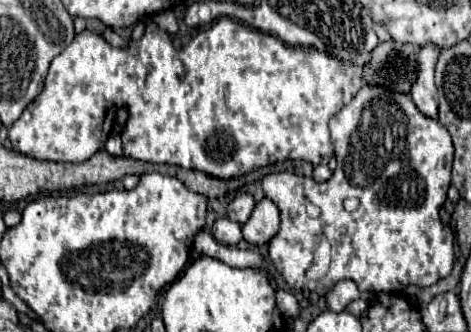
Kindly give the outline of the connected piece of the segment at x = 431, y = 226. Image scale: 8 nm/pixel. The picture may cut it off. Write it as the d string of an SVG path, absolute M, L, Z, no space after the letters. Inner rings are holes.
M365 84L357 96L351 100L351 104L347 104L345 108L341 108L329 122L329 132L331 132L331 138L333 138L333 146L335 146L335 158L337 158L337 170L333 172L333 176L327 180L327 182L317 182L313 180L311 176L302 176L292 172L273 172L273 174L267 174L263 178L263 192L265 196L275 202L275 206L279 208L281 212L281 228L279 232L269 240L269 256L271 256L271 262L273 266L277 268L277 272L285 278L285 282L293 288L293 290L303 290L303 288L309 288L313 292L317 292L319 296L323 296L333 284L337 284L339 280L353 280L357 284L357 288L361 292L391 292L391 290L403 290L405 286L409 284L415 284L415 286L431 286L435 282L439 282L441 278L445 278L451 268L453 268L453 232L447 224L441 222L439 218L439 208L441 204L445 202L447 198L447 188L451 184L451 162L453 162L453 144L451 144L451 136L449 132L445 130L445 126L441 126L439 120L435 118L427 118L425 114L421 114L417 110L417 106L413 104L411 96L409 94L397 94L397 92L391 92L391 90L385 90L383 86L369 86ZM349 198L357 198L359 200L359 206L355 210L347 210L345 208L345 200ZM307 204L313 204L317 208L321 208L321 218L319 220L311 220L307 216ZM321 234L327 236L327 240L331 242L331 266L327 270L327 274L313 282L307 278L307 270L313 266L313 256L315 256L315 250L317 250L317 242L321 238Z

